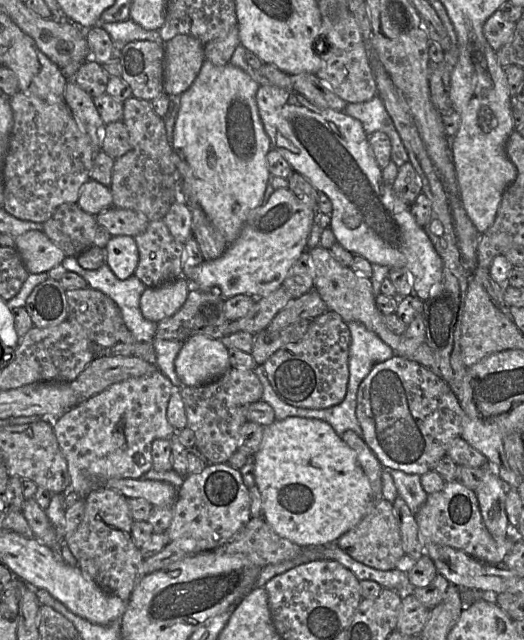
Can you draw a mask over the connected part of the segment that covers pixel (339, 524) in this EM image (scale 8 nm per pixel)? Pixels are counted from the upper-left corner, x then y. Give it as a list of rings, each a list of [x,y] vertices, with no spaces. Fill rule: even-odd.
[[[288,417],[281,421],[275,420],[271,425],[264,426],[263,439],[259,450],[254,456],[254,478],[262,496],[263,518],[275,533],[301,547],[326,547],[329,544],[337,543],[337,540],[343,534],[354,528],[361,521],[373,502],[370,482],[359,465],[355,452],[335,432],[332,426],[325,421],[302,417]]]

